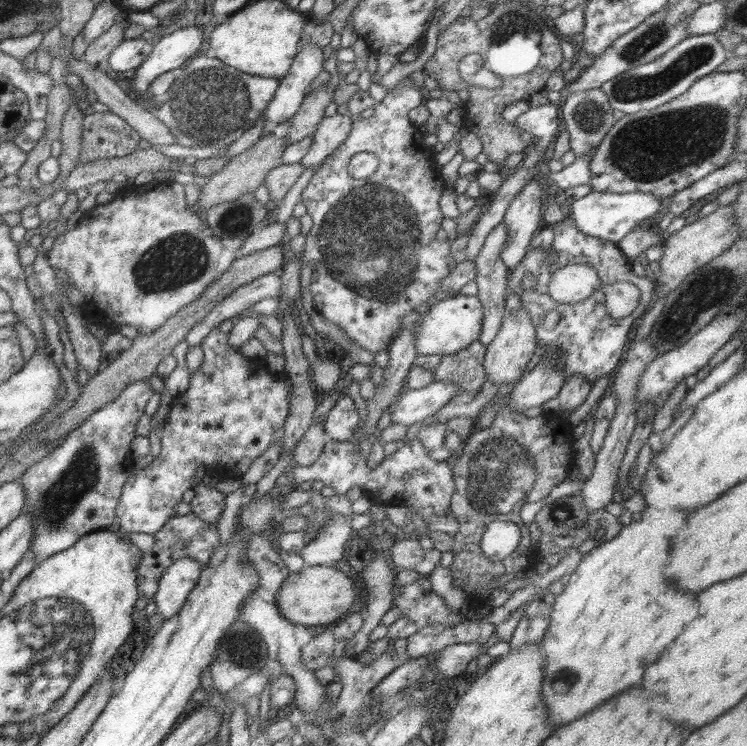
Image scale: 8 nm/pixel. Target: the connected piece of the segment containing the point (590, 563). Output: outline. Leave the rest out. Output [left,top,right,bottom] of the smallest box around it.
[538,507,695,728]

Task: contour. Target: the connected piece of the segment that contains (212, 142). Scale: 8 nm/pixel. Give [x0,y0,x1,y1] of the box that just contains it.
[155,54,279,147]

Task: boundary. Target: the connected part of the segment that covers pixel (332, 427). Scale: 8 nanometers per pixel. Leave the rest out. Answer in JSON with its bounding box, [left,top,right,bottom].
[324,393,360,441]

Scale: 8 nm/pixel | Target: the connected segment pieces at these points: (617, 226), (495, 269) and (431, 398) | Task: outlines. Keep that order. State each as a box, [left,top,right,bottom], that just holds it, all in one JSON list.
[[568,191,661,244],[474,222,509,346],[390,381,458,427]]

